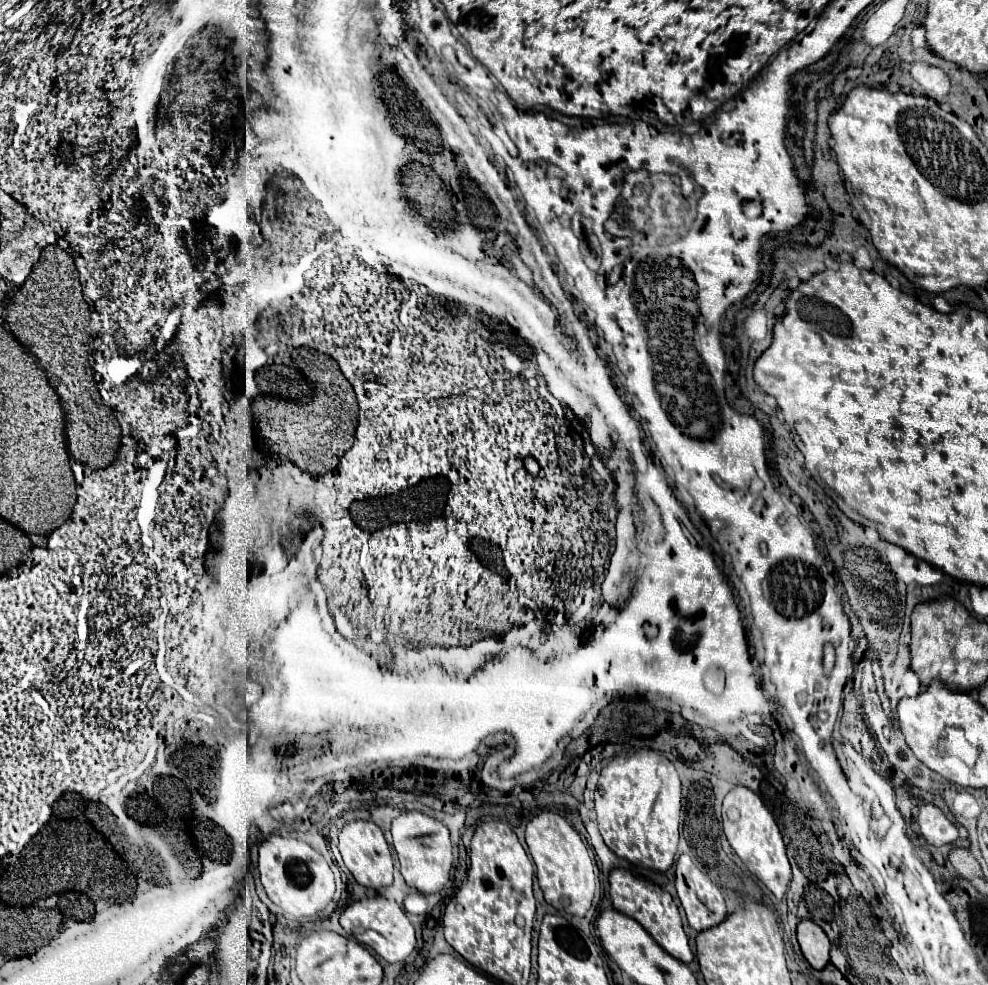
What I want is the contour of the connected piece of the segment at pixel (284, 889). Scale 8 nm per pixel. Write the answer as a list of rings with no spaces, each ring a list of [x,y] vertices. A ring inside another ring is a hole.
[[[271,835],[259,845],[259,873],[269,899],[295,917],[311,917],[323,911],[335,895],[333,871],[313,847],[299,839]]]

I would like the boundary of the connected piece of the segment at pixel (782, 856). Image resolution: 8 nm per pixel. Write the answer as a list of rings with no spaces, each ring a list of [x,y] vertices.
[[[735,787],[727,793],[723,799],[723,833],[727,835],[733,851],[741,857],[741,861],[747,865],[747,869],[765,883],[765,887],[781,901],[787,893],[789,881],[791,881],[791,865],[785,853],[783,835],[769,813],[769,809],[763,805],[759,795],[755,795],[747,787]]]

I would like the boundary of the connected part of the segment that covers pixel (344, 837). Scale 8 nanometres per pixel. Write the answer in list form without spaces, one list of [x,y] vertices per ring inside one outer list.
[[[351,821],[339,833],[339,851],[343,855],[345,867],[351,871],[355,881],[363,887],[381,889],[393,883],[393,859],[389,845],[381,833],[381,829],[371,821]]]

